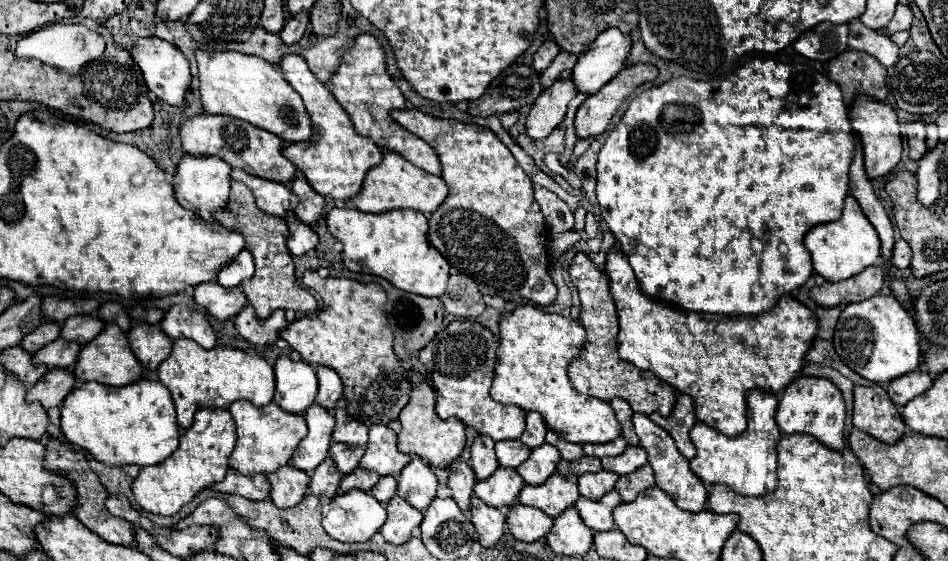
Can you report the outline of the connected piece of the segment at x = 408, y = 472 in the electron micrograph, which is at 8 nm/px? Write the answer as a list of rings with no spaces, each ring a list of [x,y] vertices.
[[[414,456],[410,464],[402,470],[402,482],[398,486],[398,494],[414,508],[424,512],[430,506],[430,500],[436,496],[438,480],[428,464],[422,458]]]

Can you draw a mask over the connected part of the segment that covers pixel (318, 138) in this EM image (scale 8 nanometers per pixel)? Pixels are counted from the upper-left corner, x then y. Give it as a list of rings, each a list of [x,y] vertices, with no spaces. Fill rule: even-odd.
[[[284,56],[280,68],[290,86],[302,96],[304,106],[314,124],[314,134],[310,140],[286,144],[282,154],[304,172],[304,176],[310,180],[310,186],[322,196],[332,196],[340,202],[352,200],[356,194],[360,194],[368,170],[382,162],[382,150],[370,138],[364,138],[354,130],[354,124],[350,122],[346,110],[338,104],[330,90],[312,74],[302,56]]]

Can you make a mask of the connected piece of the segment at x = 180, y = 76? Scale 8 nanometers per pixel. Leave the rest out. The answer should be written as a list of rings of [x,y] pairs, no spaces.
[[[152,36],[152,38],[140,38],[130,54],[132,54],[134,62],[140,66],[150,92],[158,100],[162,100],[162,102],[166,102],[170,106],[184,108],[186,94],[188,94],[190,82],[192,82],[190,68],[188,68],[188,58],[174,44],[170,44],[166,40],[160,40],[156,36]]]

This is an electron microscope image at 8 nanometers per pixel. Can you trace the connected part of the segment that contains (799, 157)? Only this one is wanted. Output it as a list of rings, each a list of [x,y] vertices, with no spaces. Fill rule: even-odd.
[[[752,58],[732,76],[713,80],[695,80],[680,77],[668,80],[660,86],[654,86],[632,100],[620,124],[610,132],[602,150],[598,152],[598,180],[596,196],[600,204],[600,214],[608,224],[608,230],[614,234],[620,250],[628,256],[630,266],[640,282],[640,288],[646,296],[654,300],[668,302],[682,310],[704,312],[704,314],[726,314],[726,316],[758,316],[774,308],[780,294],[800,288],[812,276],[812,258],[804,248],[804,234],[816,224],[834,222],[842,214],[844,198],[848,194],[848,168],[854,152],[854,134],[848,108],[842,100],[840,88],[832,84],[824,74],[816,72],[804,64],[782,64],[770,58]],[[762,240],[764,250],[752,250],[752,242]],[[786,244],[786,256],[780,254],[778,246]]]

